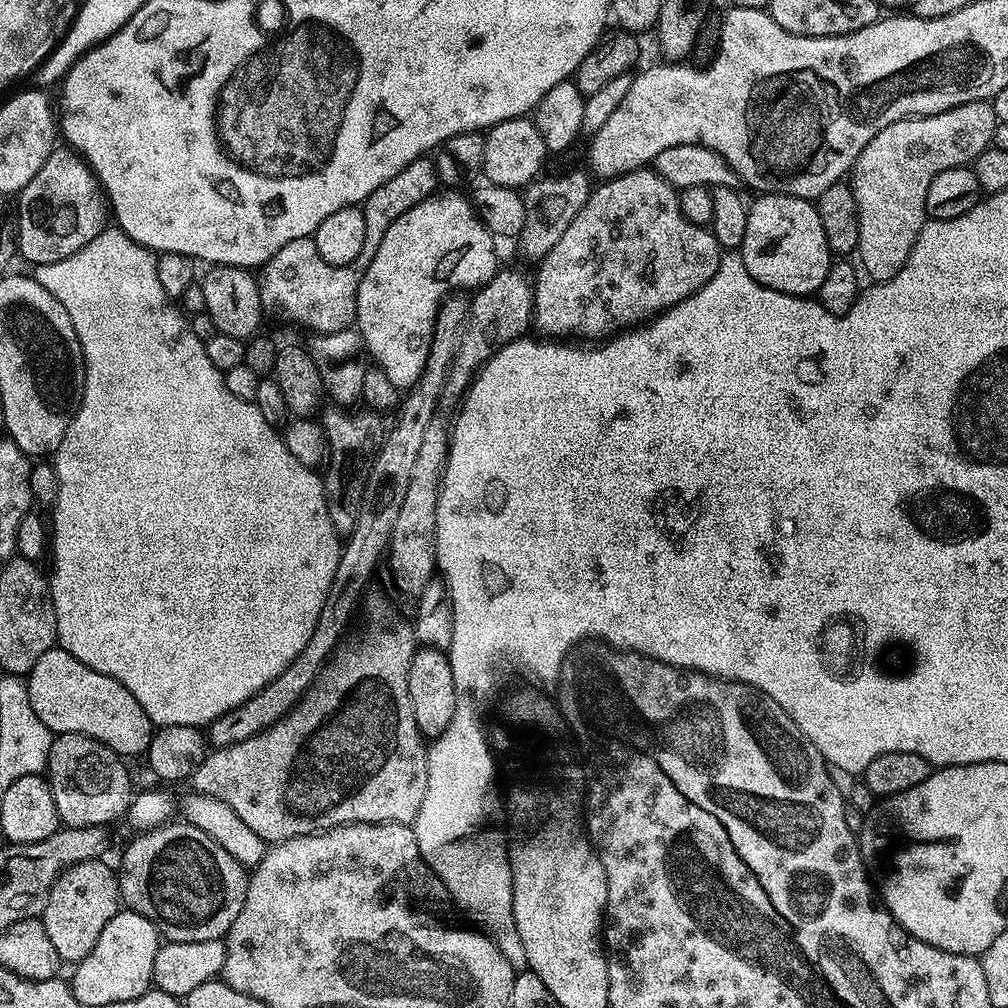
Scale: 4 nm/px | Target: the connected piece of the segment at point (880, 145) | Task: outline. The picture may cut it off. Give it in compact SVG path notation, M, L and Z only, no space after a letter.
M979 100L954 106L933 116L913 116L886 126L886 130L878 130L878 134L866 142L862 154L858 154L856 163L852 165L850 183L854 202L858 202L858 264L863 275L872 279L869 281L883 282L894 278L894 274L902 270L906 258L910 258L910 250L928 219L926 190L930 190L930 182L934 182L942 170L971 165L978 154L982 154L992 144L992 135L998 123L992 106L987 100Z

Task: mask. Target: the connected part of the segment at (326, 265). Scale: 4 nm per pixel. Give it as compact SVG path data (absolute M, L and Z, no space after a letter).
M428 156L418 157L414 162L410 162L410 166L406 166L406 170L398 170L398 174L394 174L394 178L390 178L390 182L378 186L378 190L374 190L374 194L370 194L364 199L362 207L366 218L366 246L362 246L362 254L358 254L358 258L354 258L352 264L330 266L330 262L324 261L322 254L318 254L318 246L313 242L311 236L294 238L294 242L286 242L286 246L282 246L282 250L278 250L278 254L274 254L274 258L270 258L267 264L263 265L264 277L261 275L258 280L260 301L264 304L265 309L272 311L273 308L274 311L281 312L282 315L289 316L290 319L312 328L308 330L313 333L341 332L344 328L353 327L356 322L360 276L363 275L366 266L370 266L370 262L378 250L378 242L382 242L382 234L386 234L386 230L390 230L390 222L394 222L394 218L402 218L402 214L406 214L406 210L410 210L410 206L418 206L418 202L433 195L437 188L436 162L435 159Z

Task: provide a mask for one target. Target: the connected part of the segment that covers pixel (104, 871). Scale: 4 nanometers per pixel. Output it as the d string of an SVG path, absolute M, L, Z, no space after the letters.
M103 859L78 862L66 869L53 884L49 900L42 915L46 934L50 934L50 942L54 950L58 950L61 961L69 965L79 964L94 945L98 943L98 934L121 911L120 881L117 873Z

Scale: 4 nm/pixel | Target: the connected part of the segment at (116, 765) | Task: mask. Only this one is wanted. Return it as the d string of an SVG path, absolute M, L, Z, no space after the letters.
M61 731L53 739L50 746L46 779L48 789L54 794L54 806L60 815L61 825L69 828L108 826L111 820L116 820L125 815L128 803L132 801L134 787L128 777L128 768L123 759L117 756L114 750L110 750L104 744L99 744L93 736L84 736L81 732Z

